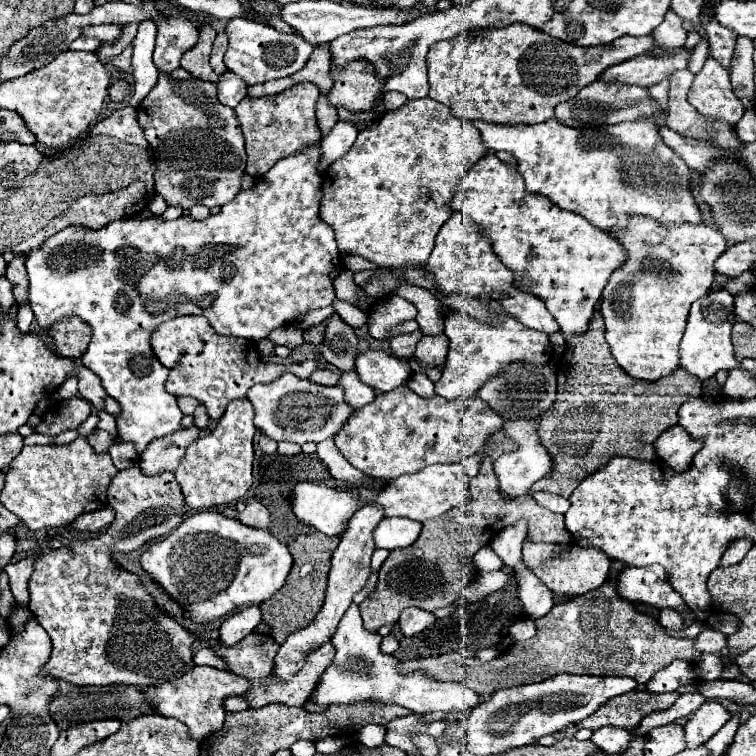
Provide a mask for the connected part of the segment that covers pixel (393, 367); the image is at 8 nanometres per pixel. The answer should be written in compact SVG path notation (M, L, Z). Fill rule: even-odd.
M368 350L356 359L356 372L360 380L378 390L394 390L410 376L406 360L386 352Z

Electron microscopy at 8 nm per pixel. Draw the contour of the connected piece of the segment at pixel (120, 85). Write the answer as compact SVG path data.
M119 80L109 87L108 97L112 102L121 102L128 96L132 86L125 80Z

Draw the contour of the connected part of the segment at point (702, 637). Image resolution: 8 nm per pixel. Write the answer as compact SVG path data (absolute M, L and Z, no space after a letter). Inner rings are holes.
M700 622L702 624L702 632L696 636L694 644L696 644L696 650L700 652L710 652L710 654L722 654L722 650L726 648L726 636L710 626L710 622Z

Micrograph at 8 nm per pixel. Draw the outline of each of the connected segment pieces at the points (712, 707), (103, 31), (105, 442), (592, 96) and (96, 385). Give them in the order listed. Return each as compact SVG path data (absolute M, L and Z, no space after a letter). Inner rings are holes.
M704 702L688 720L684 726L686 730L686 744L688 748L698 748L706 744L726 722L730 720L730 714L726 708L718 702Z
M106 24L106 26L90 26L90 28L84 28L82 34L84 36L90 36L90 38L98 38L100 42L106 42L106 44L114 44L122 36L122 30L124 30L124 26Z
M94 430L94 432L88 436L88 442L90 442L90 446L96 448L96 452L106 452L108 446L110 446L112 442L116 442L116 440L114 440L108 432L104 432L104 430Z
M592 82L586 88L578 92L574 100L568 100L560 106L556 106L556 118L570 128L590 128L590 126L602 126L602 124L618 124L624 120L636 120L642 116L652 116L656 112L656 104L648 98L648 90L640 86L628 86L628 84L608 84L608 82Z
M80 366L80 368L78 368L78 380L80 380L80 382L78 382L80 396L86 398L86 400L94 406L94 410L102 410L102 408L104 408L106 390L102 388L100 378L98 378L92 370Z

